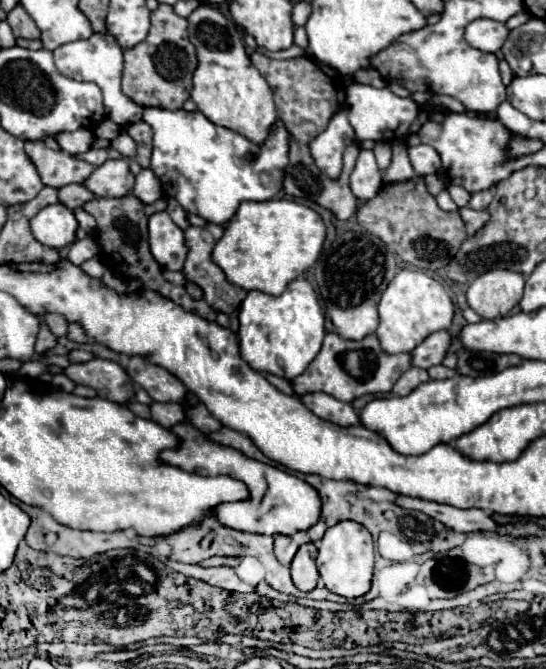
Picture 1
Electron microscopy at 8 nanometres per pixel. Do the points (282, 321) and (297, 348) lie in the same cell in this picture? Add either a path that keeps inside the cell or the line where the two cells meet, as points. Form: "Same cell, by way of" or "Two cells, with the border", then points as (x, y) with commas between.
Same cell, by way of (292, 336)

